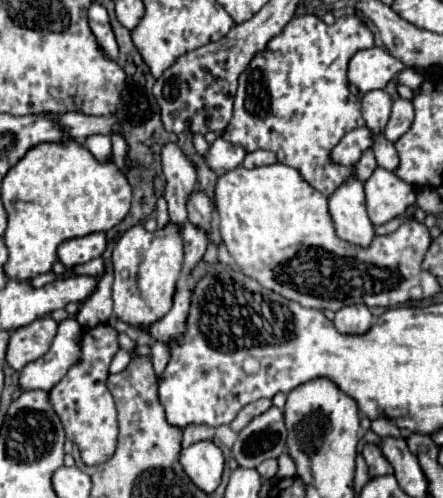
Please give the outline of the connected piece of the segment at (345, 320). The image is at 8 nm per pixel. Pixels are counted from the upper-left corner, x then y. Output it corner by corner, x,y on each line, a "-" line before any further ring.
348,305
336,311
334,325
340,333
366,333
374,323
374,317
366,305

